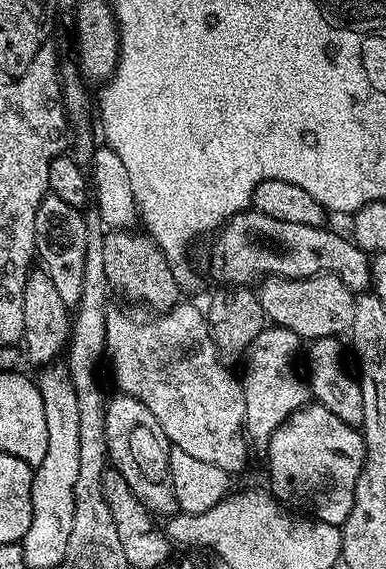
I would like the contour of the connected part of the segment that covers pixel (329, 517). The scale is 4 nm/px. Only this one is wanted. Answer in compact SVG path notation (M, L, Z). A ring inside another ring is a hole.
M307 404L292 412L292 416L288 416L288 420L284 420L280 428L276 428L270 442L264 448L264 454L266 466L270 469L268 490L279 502L290 508L297 508L324 524L332 524L339 528L345 524L352 509L356 478L360 474L361 465L364 464L364 440L355 427L344 424L344 420L328 412L328 408Z

